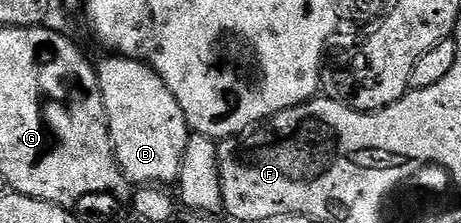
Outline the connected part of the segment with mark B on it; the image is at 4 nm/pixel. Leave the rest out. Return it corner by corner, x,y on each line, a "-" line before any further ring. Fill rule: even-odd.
106,56
101,63
97,63
98,83
102,89
102,99
104,100
104,108
106,115
110,121
110,139
114,145
114,158
118,161
118,166
122,170
122,174
126,177
127,183
130,184
174,184
177,183
178,173
182,167
184,160
184,148
188,148
188,140
191,136
191,128
186,122
184,112
180,108
180,104
176,104
176,96
172,96
172,92
168,92
168,84
164,84
164,80
160,80
160,76
156,76
156,72
151,66
146,66
143,62
133,62
130,58
121,56

